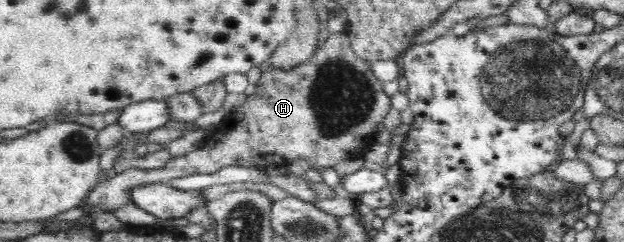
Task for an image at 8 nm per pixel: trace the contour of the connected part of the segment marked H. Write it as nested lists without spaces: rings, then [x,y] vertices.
[[[346,32],[332,34],[312,58],[298,67],[280,71],[268,66],[266,70],[262,70],[256,93],[248,97],[237,111],[225,116],[218,125],[222,136],[214,136],[206,148],[194,149],[186,156],[172,157],[163,168],[131,169],[99,181],[78,207],[113,211],[130,201],[130,192],[138,185],[167,184],[172,178],[190,174],[214,174],[224,166],[242,166],[248,160],[258,166],[288,166],[296,160],[306,158],[314,170],[335,168],[342,160],[362,158],[362,152],[369,151],[370,144],[362,142],[368,142],[374,136],[374,128],[382,124],[386,112],[390,110],[391,100],[388,94],[382,92],[382,84],[371,70],[371,63],[354,53]]]

